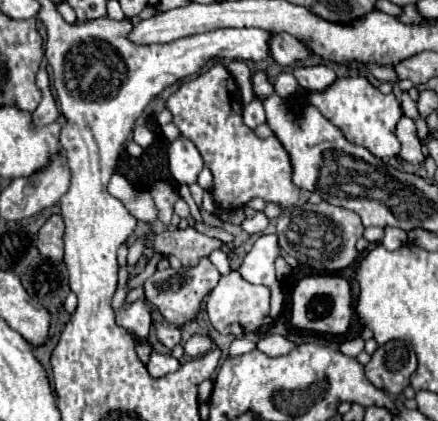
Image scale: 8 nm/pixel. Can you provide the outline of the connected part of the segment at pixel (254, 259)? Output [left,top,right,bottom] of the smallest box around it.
[240,234,283,319]

